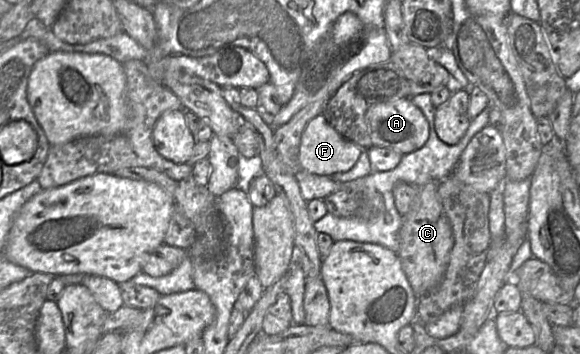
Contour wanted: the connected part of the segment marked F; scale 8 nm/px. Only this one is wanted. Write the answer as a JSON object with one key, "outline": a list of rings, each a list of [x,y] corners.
{"outline":[[[319,114],[302,133],[299,160],[301,169],[309,173],[332,176],[351,169],[361,153],[360,146],[342,137]]]}

